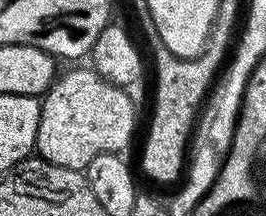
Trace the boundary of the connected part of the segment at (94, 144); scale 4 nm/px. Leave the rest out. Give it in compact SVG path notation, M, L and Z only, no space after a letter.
M72 66L69 72L61 71L57 75L56 81L52 83L52 87L44 93L40 100L40 121L38 122L38 138L36 139L35 151L38 153L39 159L50 162L54 166L62 166L63 168L75 168L77 170L87 169L90 162L94 162L94 158L98 158L98 154L106 154L107 152L123 153L124 147L132 140L132 131L136 128L136 108L132 105L132 100L128 97L129 93L125 89L119 88L117 84L112 84L109 80L104 80L91 67L76 68L80 66Z

